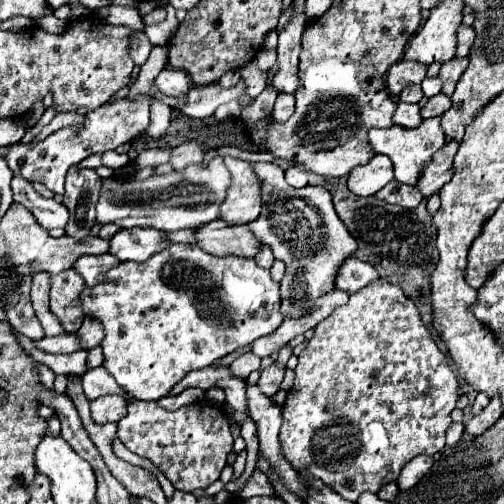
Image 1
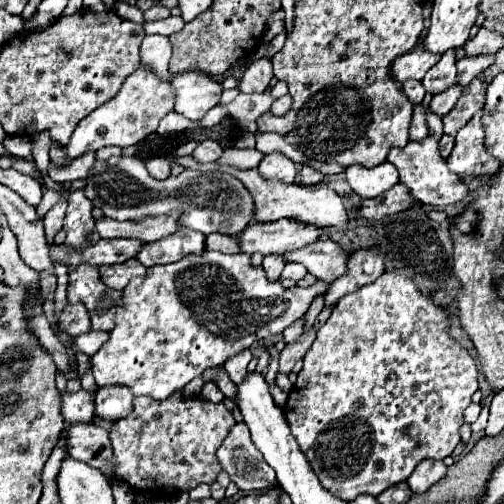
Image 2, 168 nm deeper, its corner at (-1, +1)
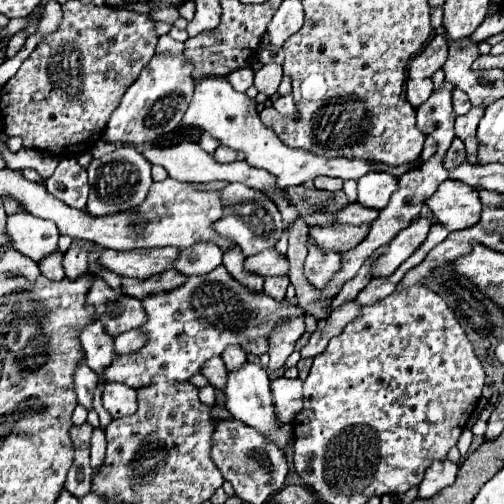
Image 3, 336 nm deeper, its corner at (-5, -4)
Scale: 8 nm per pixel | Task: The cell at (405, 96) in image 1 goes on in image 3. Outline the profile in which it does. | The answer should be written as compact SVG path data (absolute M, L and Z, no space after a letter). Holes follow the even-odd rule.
M428 78L428 80L408 80L406 82L406 98L416 108L430 98L432 90L434 90L432 78Z

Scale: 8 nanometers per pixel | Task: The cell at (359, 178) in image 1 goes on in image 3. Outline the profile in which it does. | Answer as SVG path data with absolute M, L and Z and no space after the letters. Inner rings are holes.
M370 172L358 180L358 202L366 208L382 210L398 188L398 178L388 172Z

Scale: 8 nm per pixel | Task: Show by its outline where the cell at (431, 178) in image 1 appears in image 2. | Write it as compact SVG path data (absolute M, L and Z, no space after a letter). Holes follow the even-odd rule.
M478 111L476 117L456 133L454 149L446 159L448 169L460 177L490 177L498 171L498 161L484 149L482 113L484 111Z

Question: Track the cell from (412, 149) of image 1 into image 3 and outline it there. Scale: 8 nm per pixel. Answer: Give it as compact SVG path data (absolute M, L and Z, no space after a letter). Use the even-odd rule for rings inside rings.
M446 180L438 186L432 198L426 200L426 204L448 232L456 232L480 222L482 202L476 194L478 192L472 186L456 180Z

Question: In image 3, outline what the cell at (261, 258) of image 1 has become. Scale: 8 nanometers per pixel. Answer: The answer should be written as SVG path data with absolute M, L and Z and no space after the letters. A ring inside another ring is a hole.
M270 276L264 280L264 294L282 300L286 296L286 288L288 288L290 280L286 276Z

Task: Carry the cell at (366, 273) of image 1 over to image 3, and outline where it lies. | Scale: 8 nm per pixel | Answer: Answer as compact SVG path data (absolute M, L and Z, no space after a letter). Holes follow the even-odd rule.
M270 248L270 250L264 250L256 256L246 258L244 270L252 272L252 274L258 274L262 278L282 276L282 274L288 272L288 260L284 256L280 256L274 248Z

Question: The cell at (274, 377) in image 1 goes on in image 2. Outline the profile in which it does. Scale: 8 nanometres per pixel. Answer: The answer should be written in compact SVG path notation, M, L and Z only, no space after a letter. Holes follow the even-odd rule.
M310 329L310 331L308 331L308 333L304 333L296 343L286 345L286 347L284 347L284 351L280 353L278 371L288 375L288 373L292 371L294 363L296 363L300 357L304 357L304 353L310 349L310 345L312 345L312 341L314 341L314 339L316 339L316 331L314 331L314 329Z

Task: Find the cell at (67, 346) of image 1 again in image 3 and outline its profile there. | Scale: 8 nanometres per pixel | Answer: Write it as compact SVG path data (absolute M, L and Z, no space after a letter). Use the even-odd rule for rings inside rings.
M140 328L128 330L120 336L116 336L116 340L114 340L114 348L118 354L136 352L136 348L142 348L142 346L144 346L144 332L140 332Z

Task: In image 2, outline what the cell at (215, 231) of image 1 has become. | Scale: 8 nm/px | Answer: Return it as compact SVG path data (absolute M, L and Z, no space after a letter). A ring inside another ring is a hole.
M280 219L274 223L254 223L234 237L238 241L240 251L246 255L254 253L282 255L284 251L294 251L320 239L316 227L296 223L290 219Z

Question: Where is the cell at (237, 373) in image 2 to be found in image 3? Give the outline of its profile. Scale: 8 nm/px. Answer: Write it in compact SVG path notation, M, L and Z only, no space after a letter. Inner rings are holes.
M226 348L222 352L222 360L226 364L226 368L232 372L232 370L238 370L242 364L246 364L246 352L242 348Z

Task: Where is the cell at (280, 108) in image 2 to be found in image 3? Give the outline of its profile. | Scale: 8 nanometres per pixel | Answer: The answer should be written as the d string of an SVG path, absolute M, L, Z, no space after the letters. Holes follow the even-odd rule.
M288 94L288 96L280 96L278 100L272 102L272 106L274 106L282 116L294 116L294 114L296 114L296 104L294 104L292 94Z

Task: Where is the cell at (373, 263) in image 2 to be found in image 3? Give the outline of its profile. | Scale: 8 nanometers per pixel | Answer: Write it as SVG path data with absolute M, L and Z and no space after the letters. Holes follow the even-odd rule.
M416 218L408 228L398 232L392 238L386 254L382 254L378 258L378 262L374 264L374 278L382 278L382 276L394 274L396 268L424 244L432 224L434 224L434 220Z

